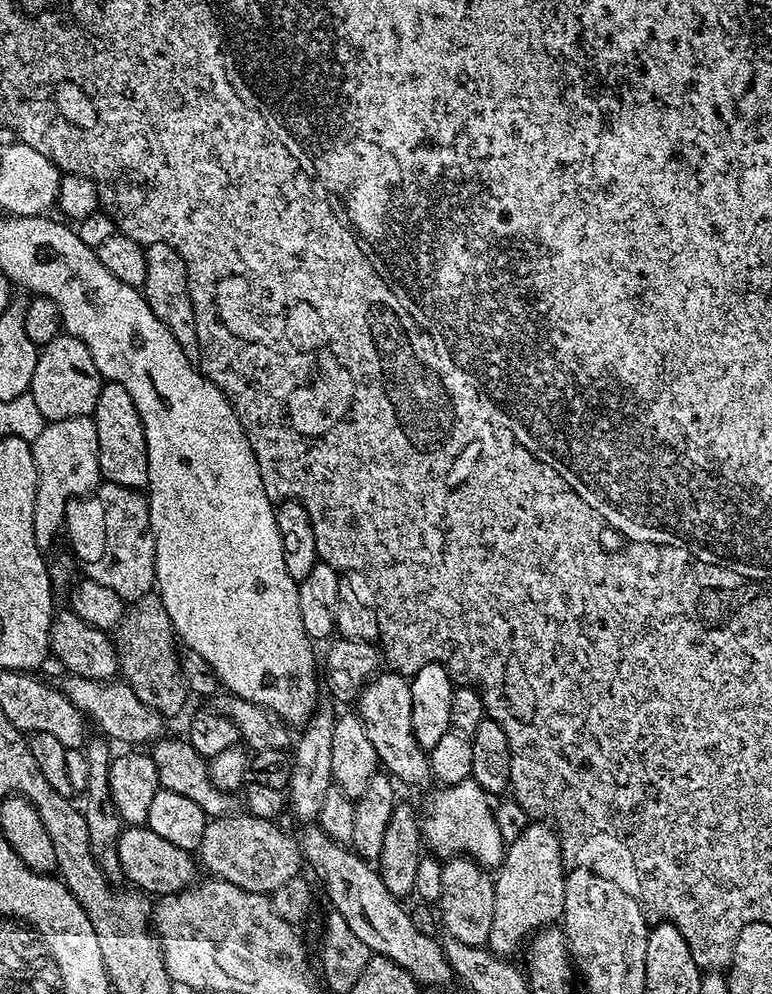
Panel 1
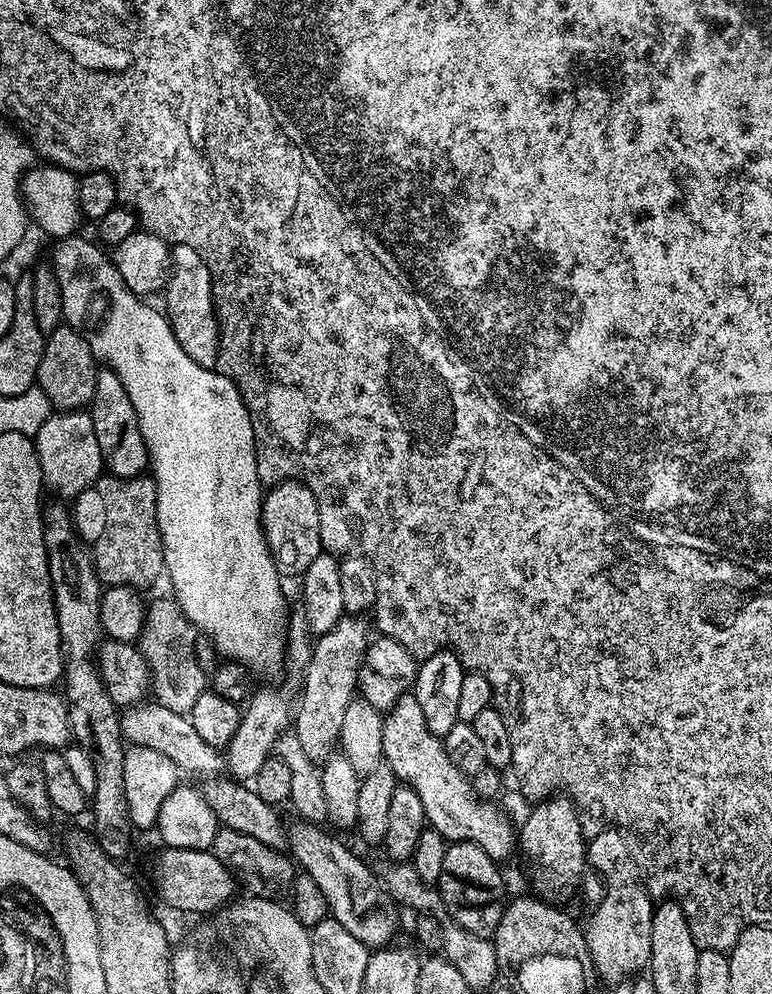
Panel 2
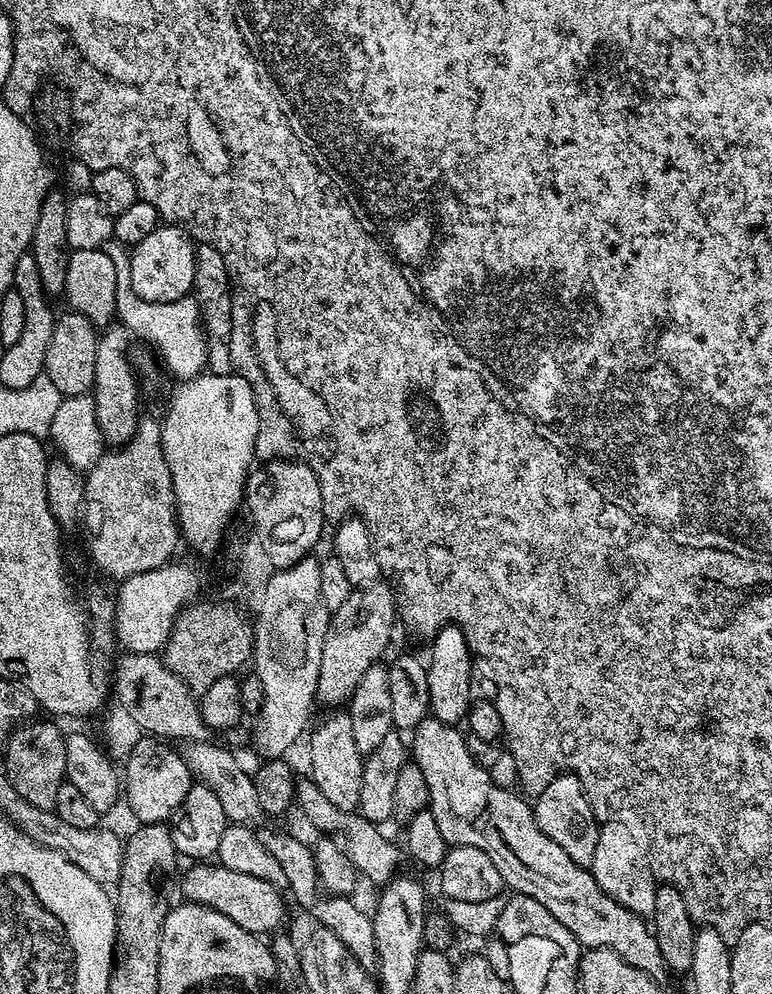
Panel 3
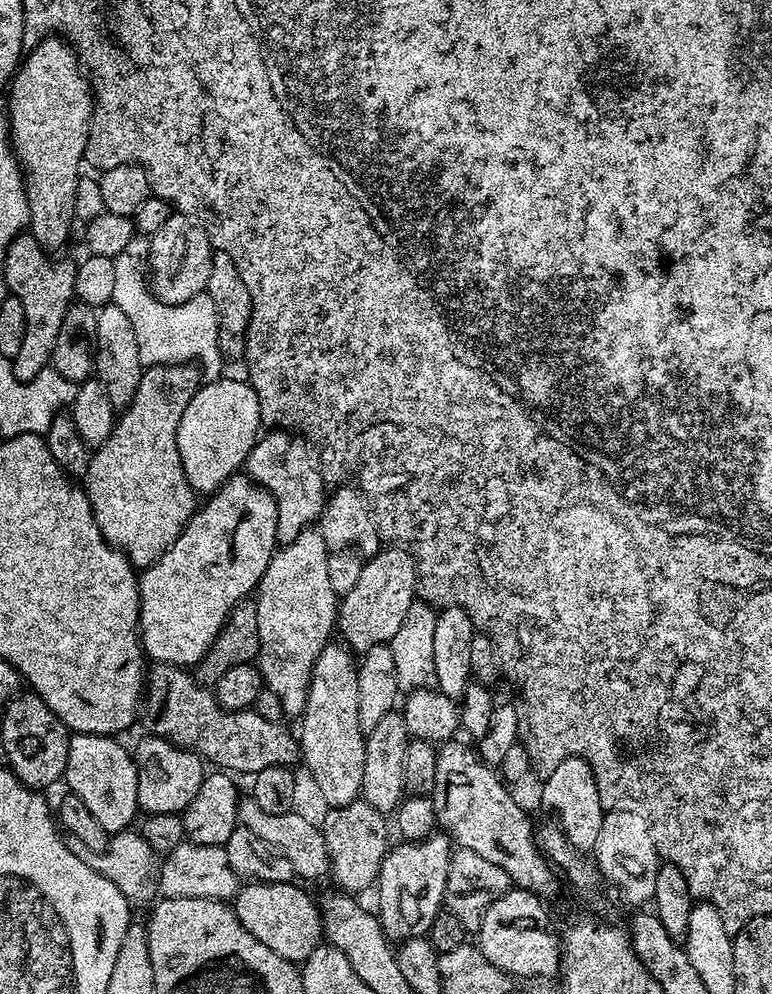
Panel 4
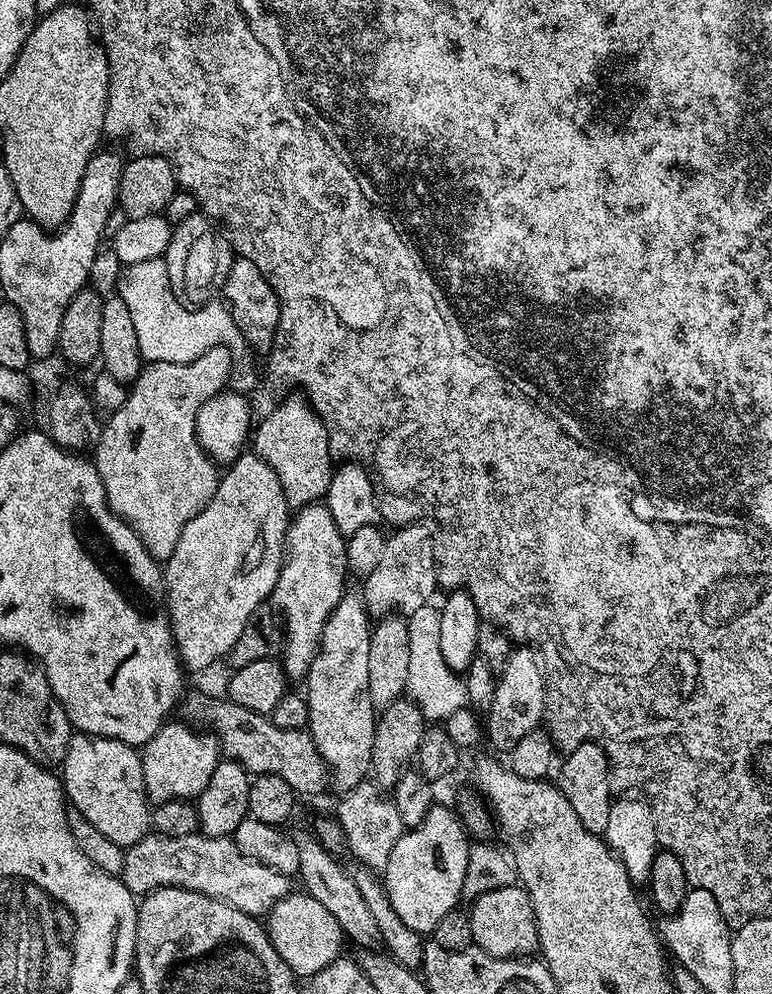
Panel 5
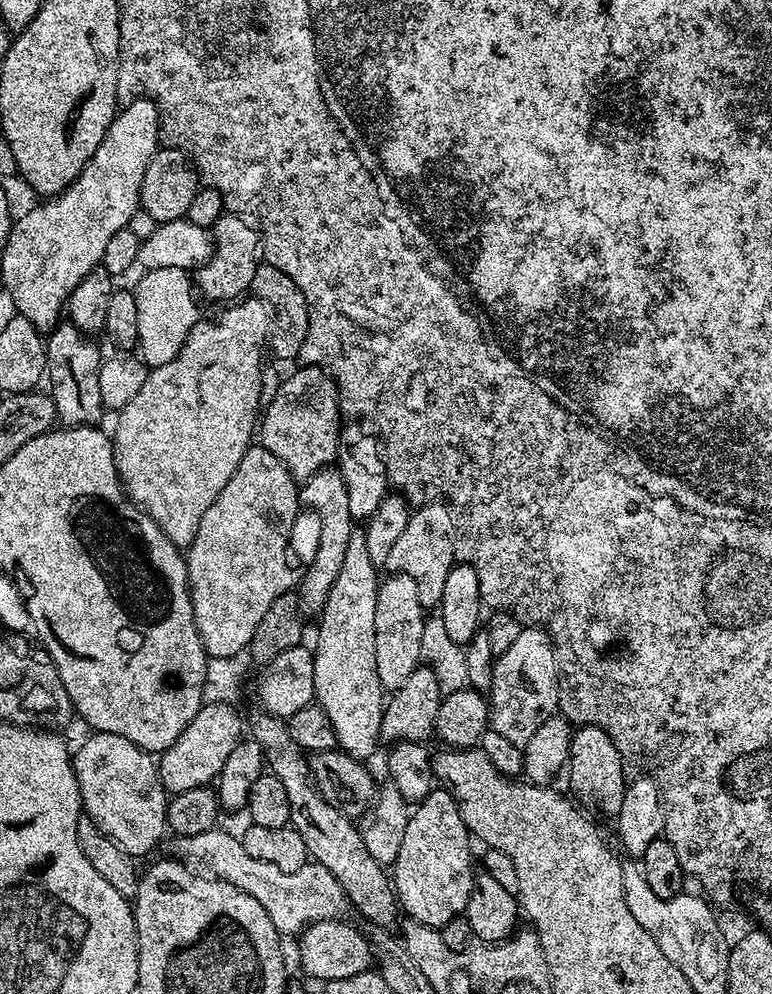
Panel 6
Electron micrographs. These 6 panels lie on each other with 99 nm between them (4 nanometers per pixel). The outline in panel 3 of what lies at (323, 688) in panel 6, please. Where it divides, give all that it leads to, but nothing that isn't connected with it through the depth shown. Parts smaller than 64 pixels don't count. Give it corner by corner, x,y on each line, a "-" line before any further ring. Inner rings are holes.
336,710
333,716
328,716
320,725
310,732
312,741
308,744
308,764
312,767
310,778
322,790
329,802
338,806
343,812
356,812
362,798
362,770
364,756
354,746
354,726
350,726
347,711

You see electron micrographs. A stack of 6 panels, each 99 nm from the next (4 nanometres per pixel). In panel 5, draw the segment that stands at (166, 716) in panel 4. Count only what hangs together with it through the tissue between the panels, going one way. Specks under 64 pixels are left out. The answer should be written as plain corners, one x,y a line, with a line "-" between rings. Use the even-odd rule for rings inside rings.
191,692
182,700
183,719
211,732
219,740
221,753
227,759
237,760
252,776
278,774
278,778
286,778
301,797
316,796
324,787
329,787
330,769
307,730
279,729
268,716
246,710
246,706
238,706
227,698
219,700
204,692

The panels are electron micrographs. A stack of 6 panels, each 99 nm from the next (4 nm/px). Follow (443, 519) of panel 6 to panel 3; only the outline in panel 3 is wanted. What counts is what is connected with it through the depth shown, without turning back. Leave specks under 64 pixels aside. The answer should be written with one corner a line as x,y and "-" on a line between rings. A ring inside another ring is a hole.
377,582
368,584
365,588
353,590
350,598
346,598
346,602
342,602
342,606
338,606
338,610
331,613
326,642
322,646
322,670
318,674
318,690
316,691
317,701
321,705
347,705
358,682
362,682
362,674
366,674
366,670
370,670
370,666
377,664
381,659
380,655
387,650
388,643
392,640
392,627
397,627
398,624
398,596
387,583
385,584

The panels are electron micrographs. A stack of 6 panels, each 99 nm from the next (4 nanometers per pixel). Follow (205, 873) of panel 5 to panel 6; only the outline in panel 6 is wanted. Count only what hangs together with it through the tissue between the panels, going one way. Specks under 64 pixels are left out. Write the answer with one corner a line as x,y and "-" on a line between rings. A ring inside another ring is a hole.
213,826
202,834
176,836
173,841
171,855
175,859
203,870
217,880
225,880
230,886
250,894
250,898
258,898
266,914
270,914
276,929
285,937
295,937
319,920
334,920
345,915
344,891
342,886
338,886
338,878
334,878
326,866
309,862
302,866
302,870
278,870
278,866
270,866
270,862
258,862
258,858
250,858
244,849
243,839
239,835
231,836
223,832
220,826

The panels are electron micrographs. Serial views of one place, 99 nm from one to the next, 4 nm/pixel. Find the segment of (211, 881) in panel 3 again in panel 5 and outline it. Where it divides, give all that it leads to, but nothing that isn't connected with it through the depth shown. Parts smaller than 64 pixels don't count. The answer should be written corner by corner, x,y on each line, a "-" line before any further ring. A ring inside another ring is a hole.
294,890
283,896
266,914
266,927
274,950
278,950
278,958
290,966
297,978
310,978
318,974
318,970
341,959
343,952
340,951
346,945
338,918
334,918
334,914
330,914
330,910
326,910
318,898
309,896
303,890

